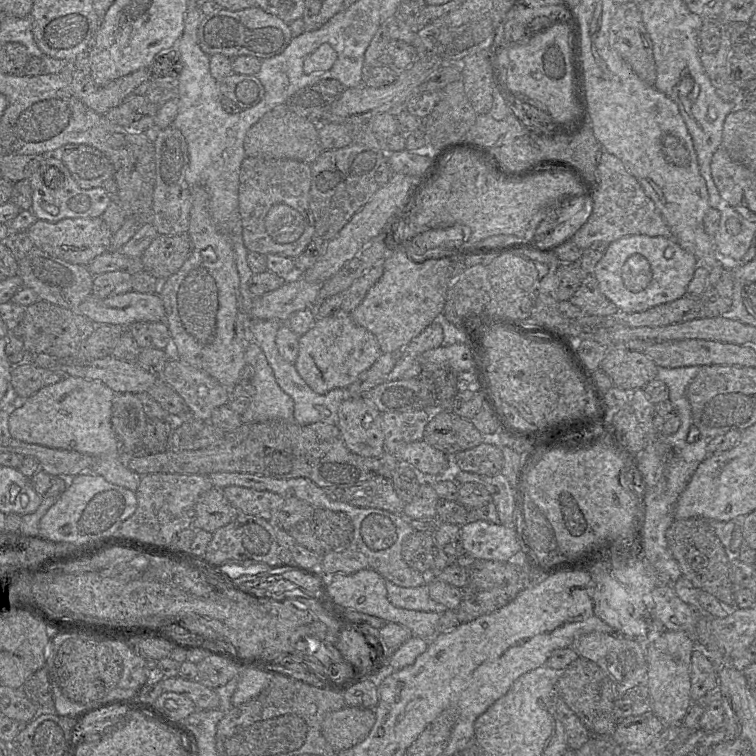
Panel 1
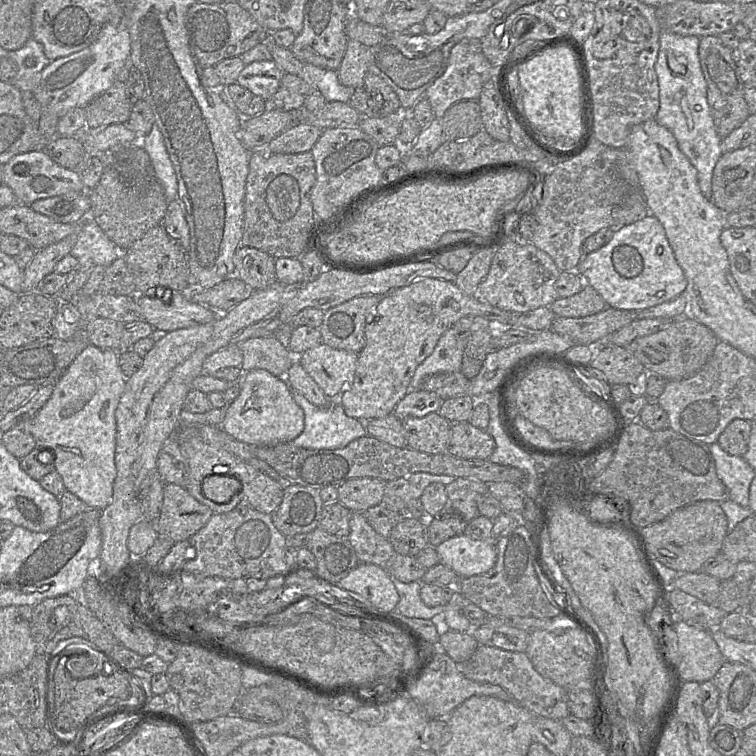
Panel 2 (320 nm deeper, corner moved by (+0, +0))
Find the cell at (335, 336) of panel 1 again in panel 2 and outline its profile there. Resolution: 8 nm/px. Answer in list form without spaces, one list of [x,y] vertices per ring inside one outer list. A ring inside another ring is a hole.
[[[320,343],[296,359],[327,397],[337,401],[352,382],[359,353],[337,350]]]

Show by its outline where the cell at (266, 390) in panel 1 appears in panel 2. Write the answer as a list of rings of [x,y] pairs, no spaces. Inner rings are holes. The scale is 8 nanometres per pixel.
[[[267,370],[244,372],[240,378],[240,393],[227,406],[220,427],[232,438],[252,448],[291,442],[304,430],[304,412],[293,400],[287,381]]]

